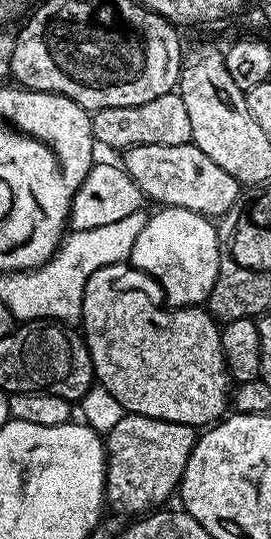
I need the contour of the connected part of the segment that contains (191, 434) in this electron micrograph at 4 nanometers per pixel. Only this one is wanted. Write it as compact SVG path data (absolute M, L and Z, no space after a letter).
M125 414L112 429L105 433L107 450L107 495L106 503L112 513L123 513L128 518L136 514L146 514L158 509L170 496L176 495L179 483L185 470L185 462L189 462L189 454L193 450L197 432L192 425L181 422L165 422L154 420L148 416Z

